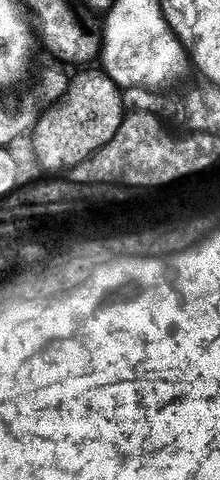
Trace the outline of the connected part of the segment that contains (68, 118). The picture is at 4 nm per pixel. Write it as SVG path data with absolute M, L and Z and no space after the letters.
M84 70L81 72L84 72L80 75L78 75L76 78L75 76L71 79L71 82L68 85L67 91L62 96L61 100L51 107L51 110L44 114L37 125L32 129L30 134L30 139L32 138L32 152L37 160L37 162L46 170L50 170L52 174L58 174L61 172L58 172L60 170L63 170L63 172L69 171L70 169L74 168L76 165L80 165L84 163L88 158L92 156L94 153L98 153L100 149L102 149L104 146L108 144L112 140L112 138L115 137L116 131L120 128L122 125L123 120L125 120L126 117L126 110L124 110L124 102L122 100L122 96L124 96L123 91L120 87L115 83L113 79L109 75L105 73L105 71L97 70L98 72L86 72L90 70Z

